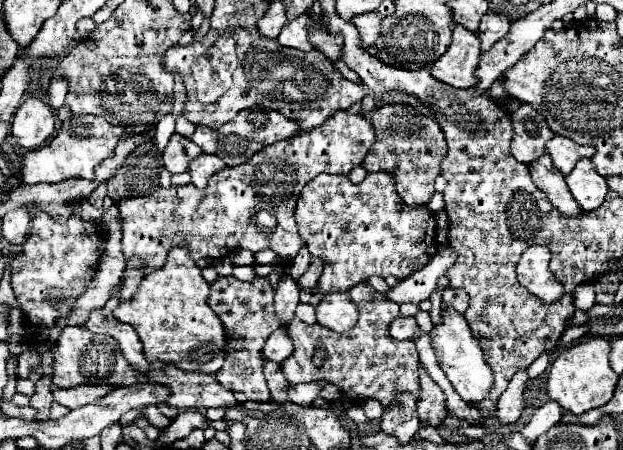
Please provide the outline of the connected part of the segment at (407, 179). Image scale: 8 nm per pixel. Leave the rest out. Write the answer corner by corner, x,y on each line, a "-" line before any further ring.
395,103
373,109
371,123
375,127
377,141
371,145
363,161
363,169
369,173
391,173
399,197
409,207
423,207
425,203
429,203
435,193
433,183
441,175
441,161
447,155
447,141
435,117
419,113
411,105

